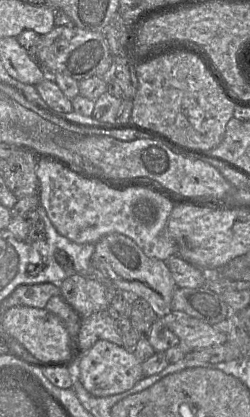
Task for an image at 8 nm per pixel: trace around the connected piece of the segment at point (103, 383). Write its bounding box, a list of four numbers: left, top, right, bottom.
[77,340,142,397]

